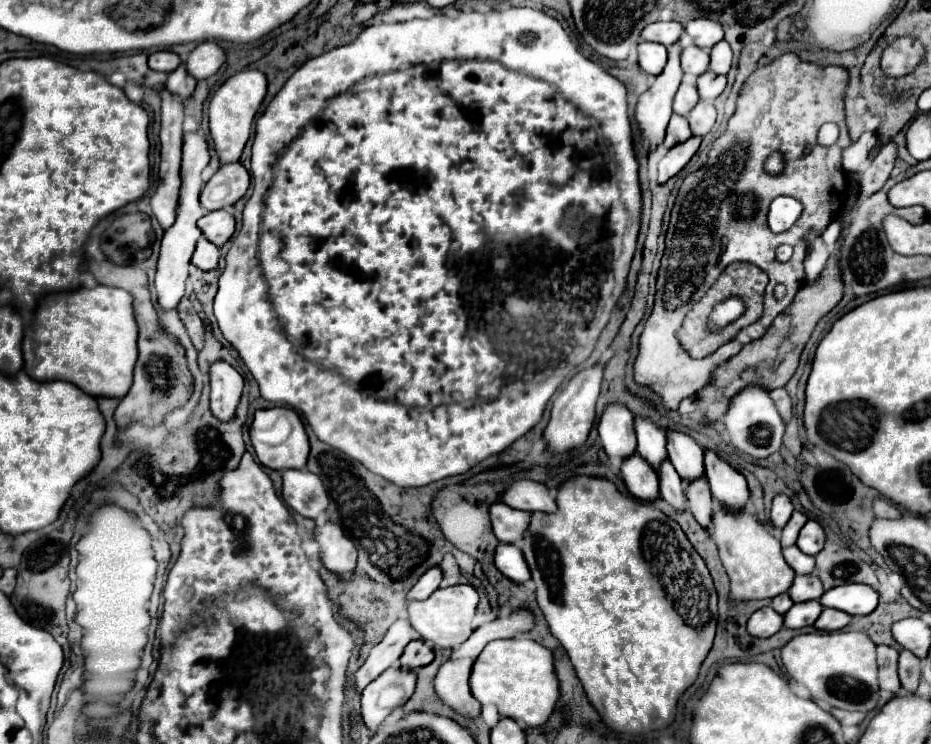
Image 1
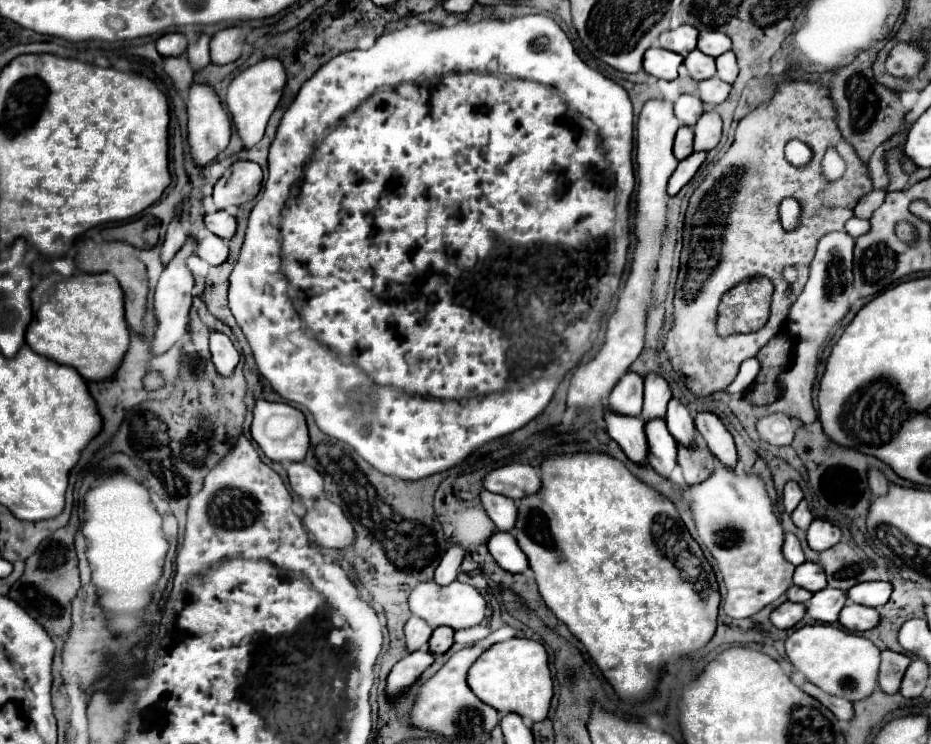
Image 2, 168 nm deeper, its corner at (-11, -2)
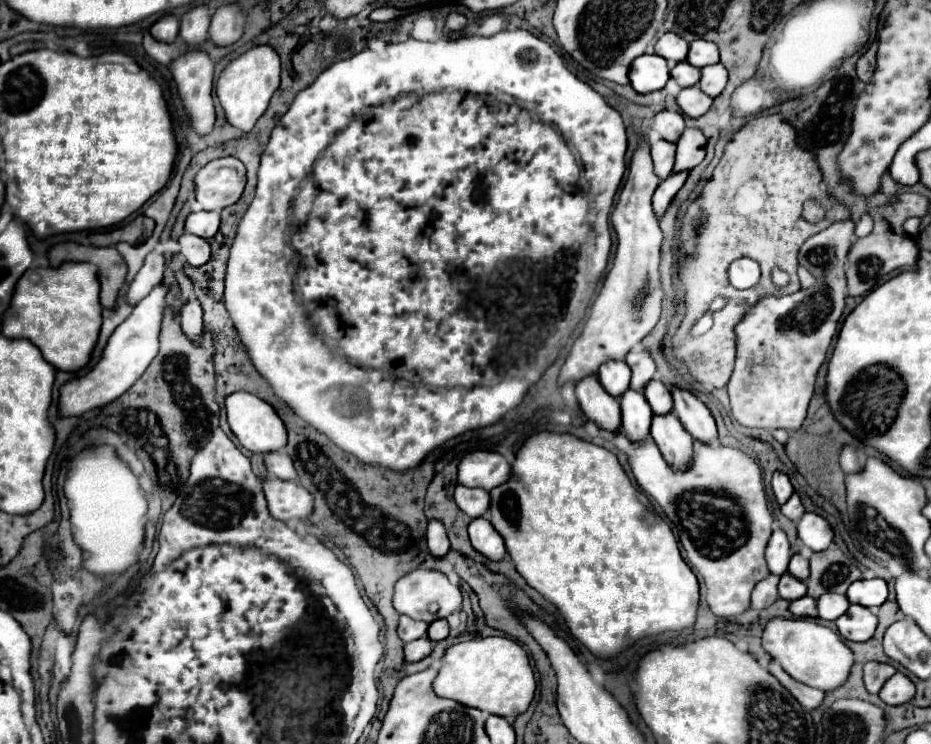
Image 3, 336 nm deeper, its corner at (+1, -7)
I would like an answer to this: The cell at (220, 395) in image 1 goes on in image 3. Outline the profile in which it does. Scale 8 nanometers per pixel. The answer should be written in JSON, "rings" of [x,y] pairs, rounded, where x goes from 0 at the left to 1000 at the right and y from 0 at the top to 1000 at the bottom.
{"rings":[[[203,405],[199,410],[192,413],[190,418],[192,423],[192,431],[194,431],[194,440],[201,450],[205,450],[207,458],[212,458],[218,448],[218,418],[216,418],[216,410],[214,405]]]}

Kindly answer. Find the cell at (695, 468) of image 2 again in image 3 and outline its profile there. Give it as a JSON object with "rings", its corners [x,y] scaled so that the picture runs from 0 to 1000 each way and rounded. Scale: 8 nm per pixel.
{"rings":[[[723,552],[701,558],[697,585],[704,590],[716,622],[723,622],[723,628],[736,628],[736,622],[740,622],[740,612],[744,609],[744,587]]]}

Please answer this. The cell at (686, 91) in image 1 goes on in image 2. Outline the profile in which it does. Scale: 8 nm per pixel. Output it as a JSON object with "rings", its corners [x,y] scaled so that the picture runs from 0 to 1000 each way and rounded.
{"rings":[[[734,126],[725,137],[725,153],[731,161],[731,167],[747,169],[747,164],[755,153],[755,134],[749,129],[742,129],[742,126]]]}

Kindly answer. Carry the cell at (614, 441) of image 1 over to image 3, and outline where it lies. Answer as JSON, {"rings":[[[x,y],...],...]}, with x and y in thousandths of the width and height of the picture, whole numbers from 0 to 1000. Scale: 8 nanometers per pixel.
{"rings":[[[650,485],[643,499],[643,512],[646,517],[658,531],[658,534],[667,534],[667,526],[671,526],[676,520],[676,509],[678,509],[678,496],[676,491],[671,491],[669,485]]]}

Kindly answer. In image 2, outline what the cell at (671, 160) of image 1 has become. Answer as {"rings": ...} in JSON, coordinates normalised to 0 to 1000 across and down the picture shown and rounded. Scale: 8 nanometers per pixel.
{"rings":[[[744,204],[742,210],[738,210],[736,215],[729,218],[727,228],[721,234],[719,239],[719,247],[716,247],[716,258],[721,263],[725,263],[742,239],[744,234],[749,231],[749,226],[755,220],[755,215],[759,212],[759,204]]]}

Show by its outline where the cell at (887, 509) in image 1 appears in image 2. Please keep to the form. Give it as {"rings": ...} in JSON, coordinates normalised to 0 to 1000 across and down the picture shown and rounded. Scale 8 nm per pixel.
{"rings":[[[940,629],[933,632],[933,653],[936,653],[938,669],[944,669],[944,667],[953,664],[953,659],[955,659],[955,651],[953,651],[951,640],[944,632],[940,632]]]}

